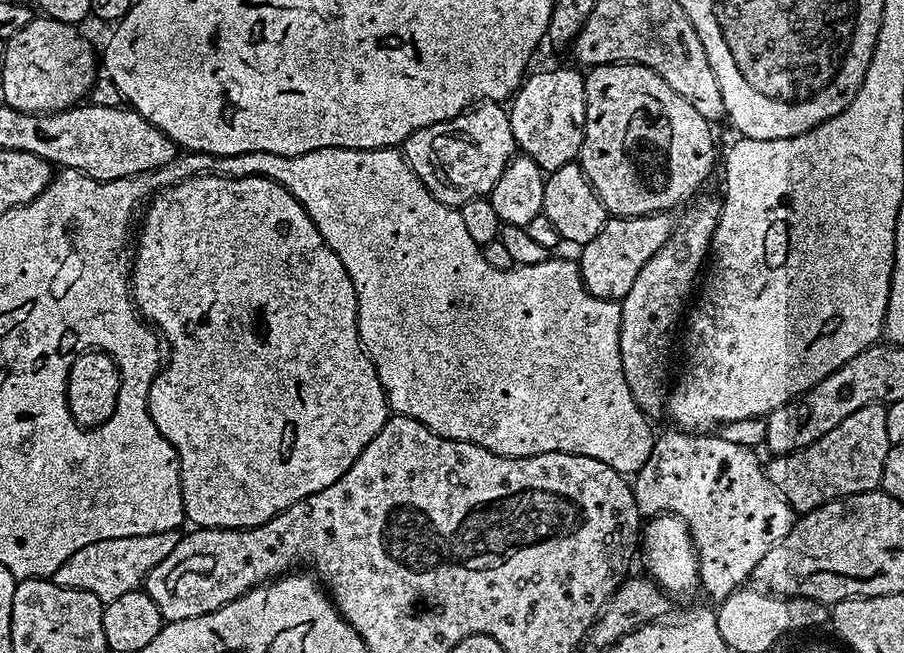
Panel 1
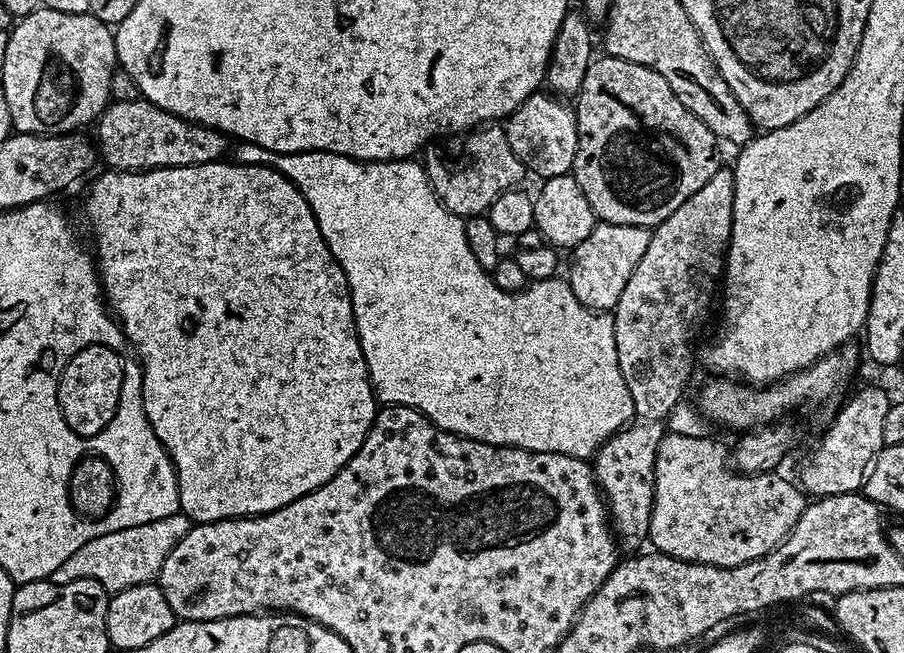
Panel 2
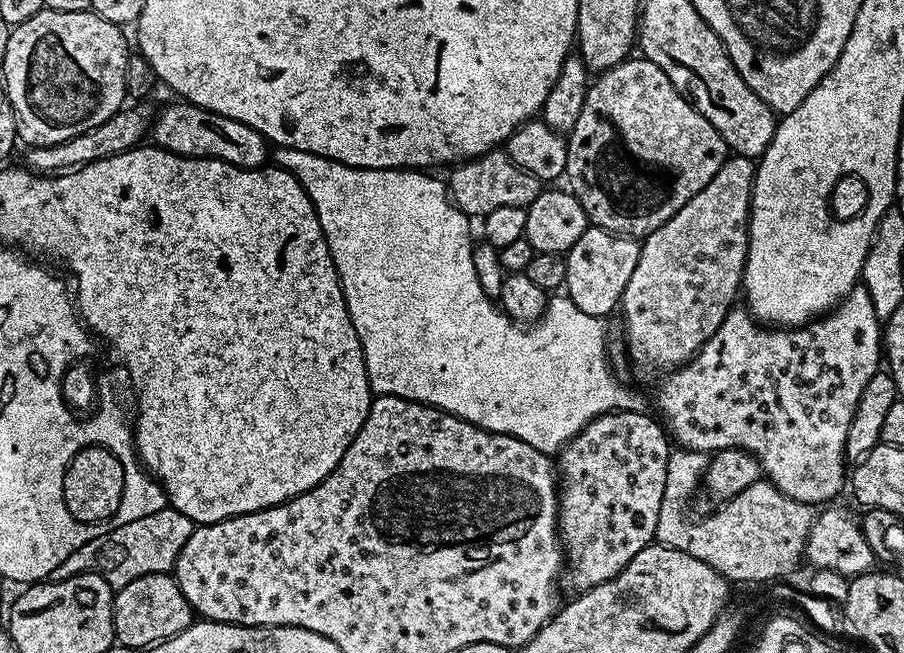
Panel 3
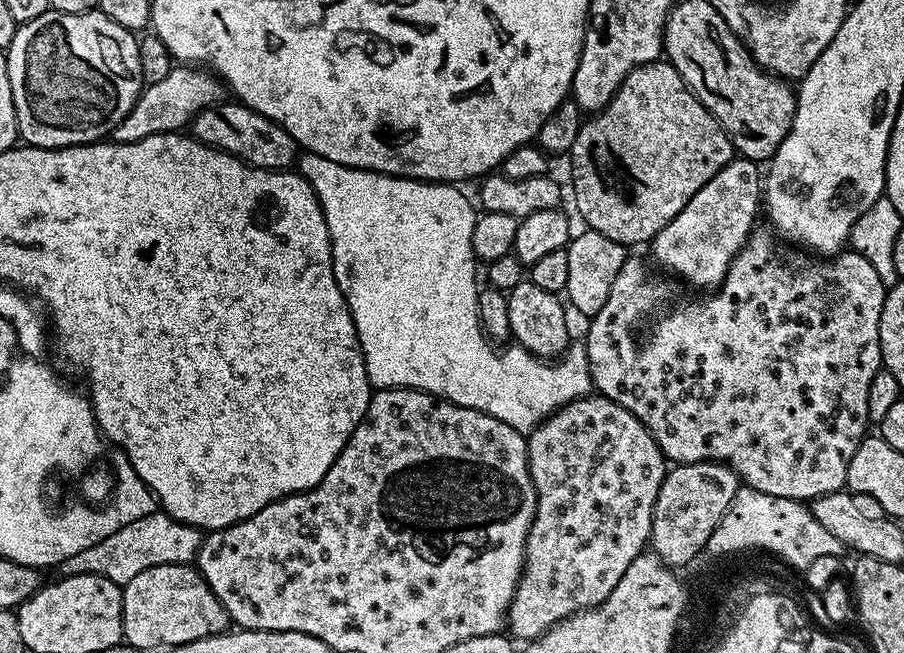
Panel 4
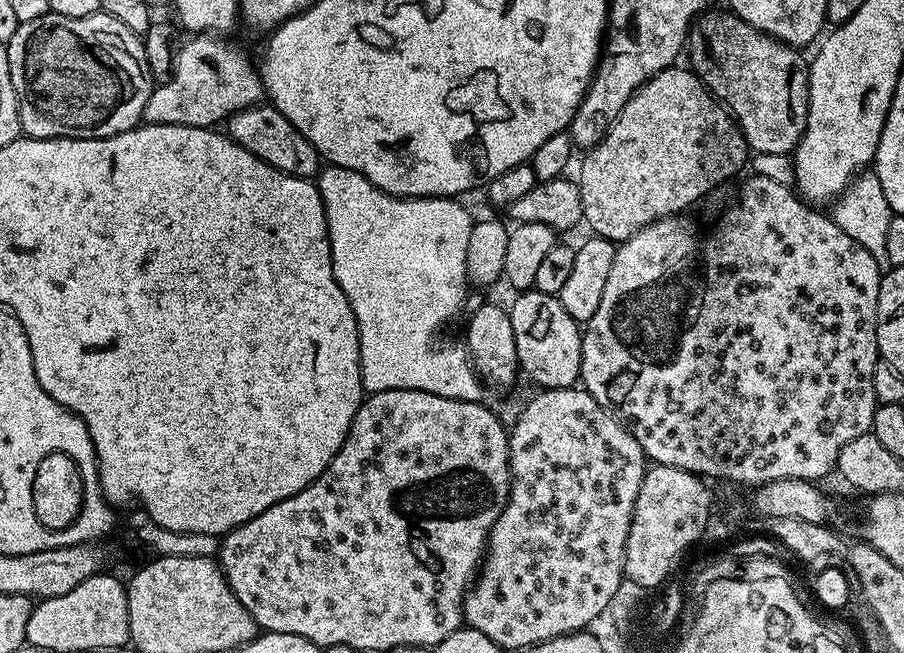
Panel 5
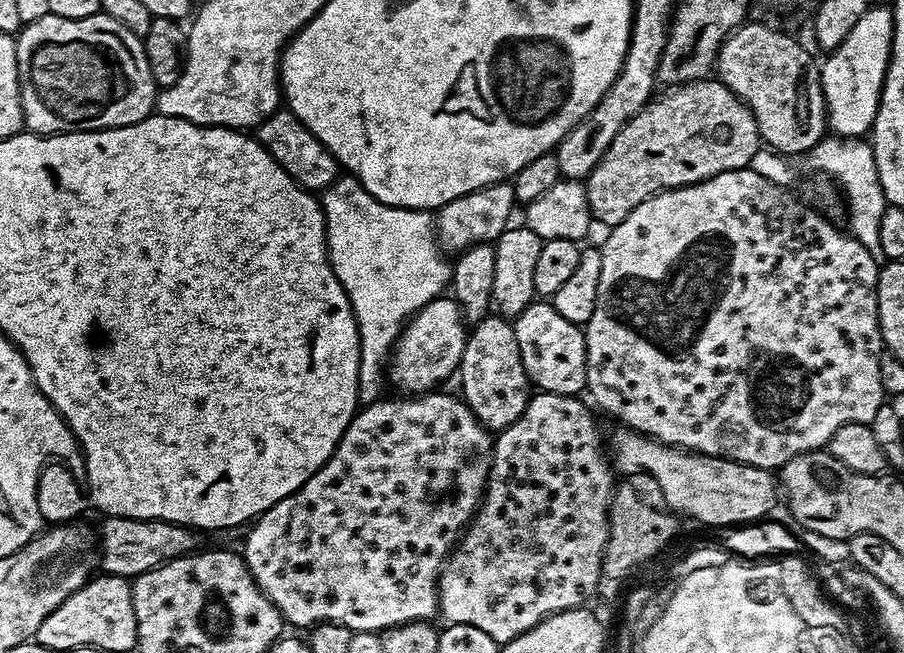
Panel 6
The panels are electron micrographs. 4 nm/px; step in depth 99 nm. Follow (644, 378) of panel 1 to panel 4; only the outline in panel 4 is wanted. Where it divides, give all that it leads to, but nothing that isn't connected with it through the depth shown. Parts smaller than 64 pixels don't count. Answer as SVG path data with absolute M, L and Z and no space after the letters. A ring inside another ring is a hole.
M738 156L723 163L719 171L699 188L698 193L691 196L683 210L653 237L650 249L657 264L698 288L717 289L724 283L729 266L757 223L756 212L762 202L762 191L762 170L755 161Z

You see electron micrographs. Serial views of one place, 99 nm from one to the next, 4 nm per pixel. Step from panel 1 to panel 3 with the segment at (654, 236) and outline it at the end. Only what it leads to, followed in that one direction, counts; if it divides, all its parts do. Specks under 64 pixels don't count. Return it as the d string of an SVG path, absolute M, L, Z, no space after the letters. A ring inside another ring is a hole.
M589 226L566 253L564 288L568 299L578 306L578 310L582 310L582 314L608 318L612 311L616 312L621 307L623 292L638 265L640 247L639 239Z

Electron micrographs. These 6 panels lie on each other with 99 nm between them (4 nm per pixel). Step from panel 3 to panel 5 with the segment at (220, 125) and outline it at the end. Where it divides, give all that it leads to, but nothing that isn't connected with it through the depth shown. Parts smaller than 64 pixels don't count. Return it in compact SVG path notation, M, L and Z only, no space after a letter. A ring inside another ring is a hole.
M253 106L235 112L226 121L226 132L234 142L238 142L246 150L250 150L250 154L262 158L262 162L266 162L286 174L312 178L321 171L322 158L318 154L318 150L314 150L314 146L310 146L310 142L306 138L302 138L300 131L274 107Z

